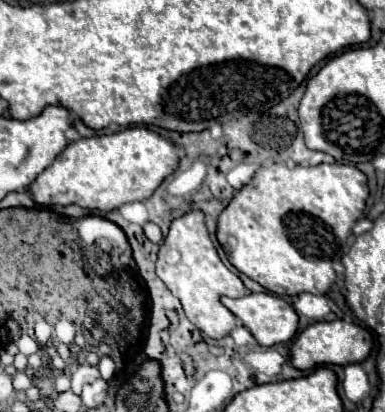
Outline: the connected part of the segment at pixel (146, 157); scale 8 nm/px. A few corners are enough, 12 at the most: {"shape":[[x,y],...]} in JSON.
{"shape":[[145,127],[83,137],[29,187],[39,205],[145,201],[179,147]]}

